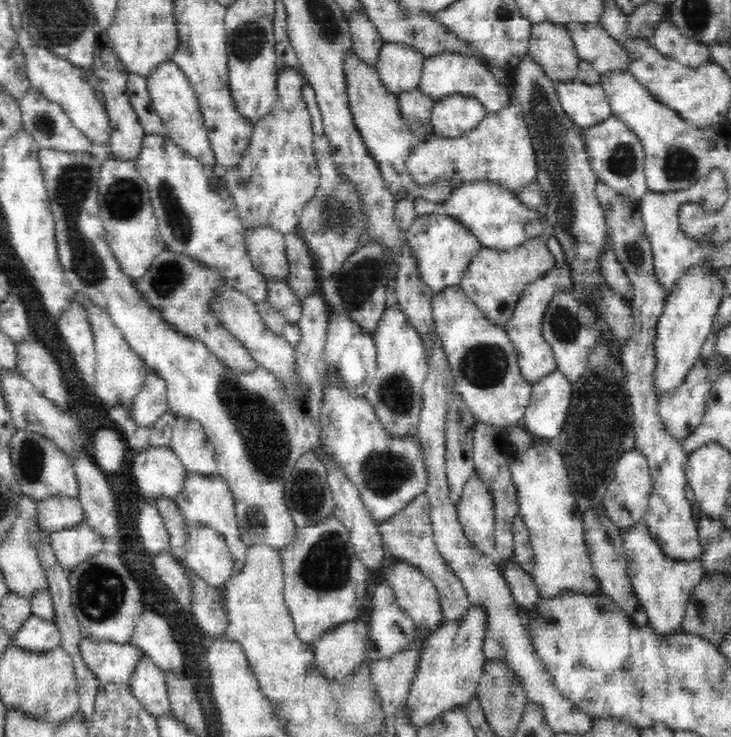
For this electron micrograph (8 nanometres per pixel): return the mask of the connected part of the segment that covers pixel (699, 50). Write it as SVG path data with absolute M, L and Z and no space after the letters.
M670 18L659 20L649 38L656 50L690 66L710 57L705 43L682 34Z

